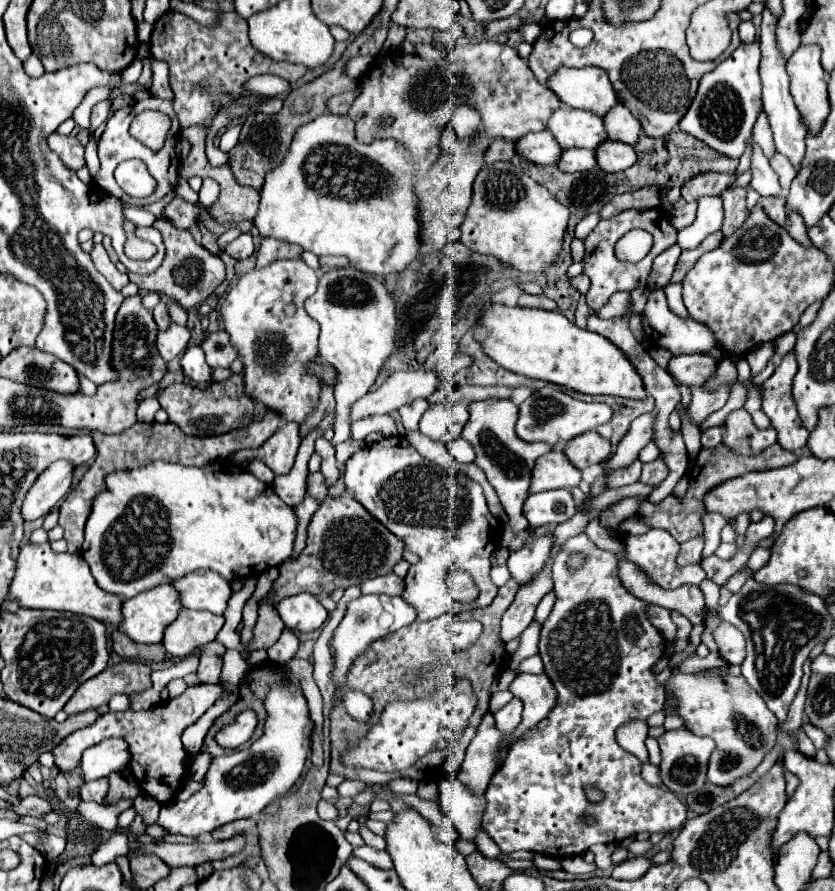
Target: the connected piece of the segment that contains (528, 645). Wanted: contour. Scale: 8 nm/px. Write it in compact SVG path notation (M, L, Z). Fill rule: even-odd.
M532 622L532 624L526 628L526 632L520 636L520 646L518 646L516 652L510 656L510 664L508 664L510 670L514 670L516 674L520 674L520 670L518 670L520 662L522 662L524 658L532 656L532 654L538 654L538 648L536 648L538 638L540 638L540 626Z

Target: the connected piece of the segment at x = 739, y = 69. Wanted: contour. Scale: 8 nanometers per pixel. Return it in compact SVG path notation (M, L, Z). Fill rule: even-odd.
M742 44L724 62L700 80L698 94L682 118L680 128L698 140L704 140L710 148L726 154L728 158L740 158L752 136L752 126L758 118L762 104L762 84L758 74L760 44Z

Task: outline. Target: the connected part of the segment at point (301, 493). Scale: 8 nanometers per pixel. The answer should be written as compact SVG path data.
M312 430L300 444L296 462L292 466L292 470L284 476L276 476L274 478L274 490L276 494L288 504L288 506L298 506L304 496L306 496L306 480L308 480L308 460L314 452L314 440L322 436L322 430Z

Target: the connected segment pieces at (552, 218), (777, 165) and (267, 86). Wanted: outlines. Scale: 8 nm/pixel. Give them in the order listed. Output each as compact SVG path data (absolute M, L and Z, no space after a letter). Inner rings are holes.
M492 162L474 180L472 204L462 222L460 242L474 252L496 256L520 272L542 272L556 260L562 248L568 214L564 204L512 162Z
M776 152L776 154L770 158L770 166L772 166L774 172L778 174L780 186L782 186L782 188L790 188L794 176L796 176L796 170L794 170L794 166L790 164L790 160L786 160L782 154Z
M264 74L264 76L252 76L250 80L246 80L244 90L248 94L258 92L258 94L264 94L264 96L284 96L284 94L290 92L290 84L282 78L278 78L278 76Z

